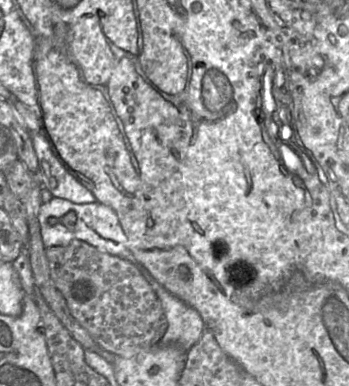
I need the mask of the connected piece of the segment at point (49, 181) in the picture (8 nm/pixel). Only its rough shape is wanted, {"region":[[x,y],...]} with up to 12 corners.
{"region":[[42,132],[30,133],[39,184],[73,203],[96,198],[60,162]]}

